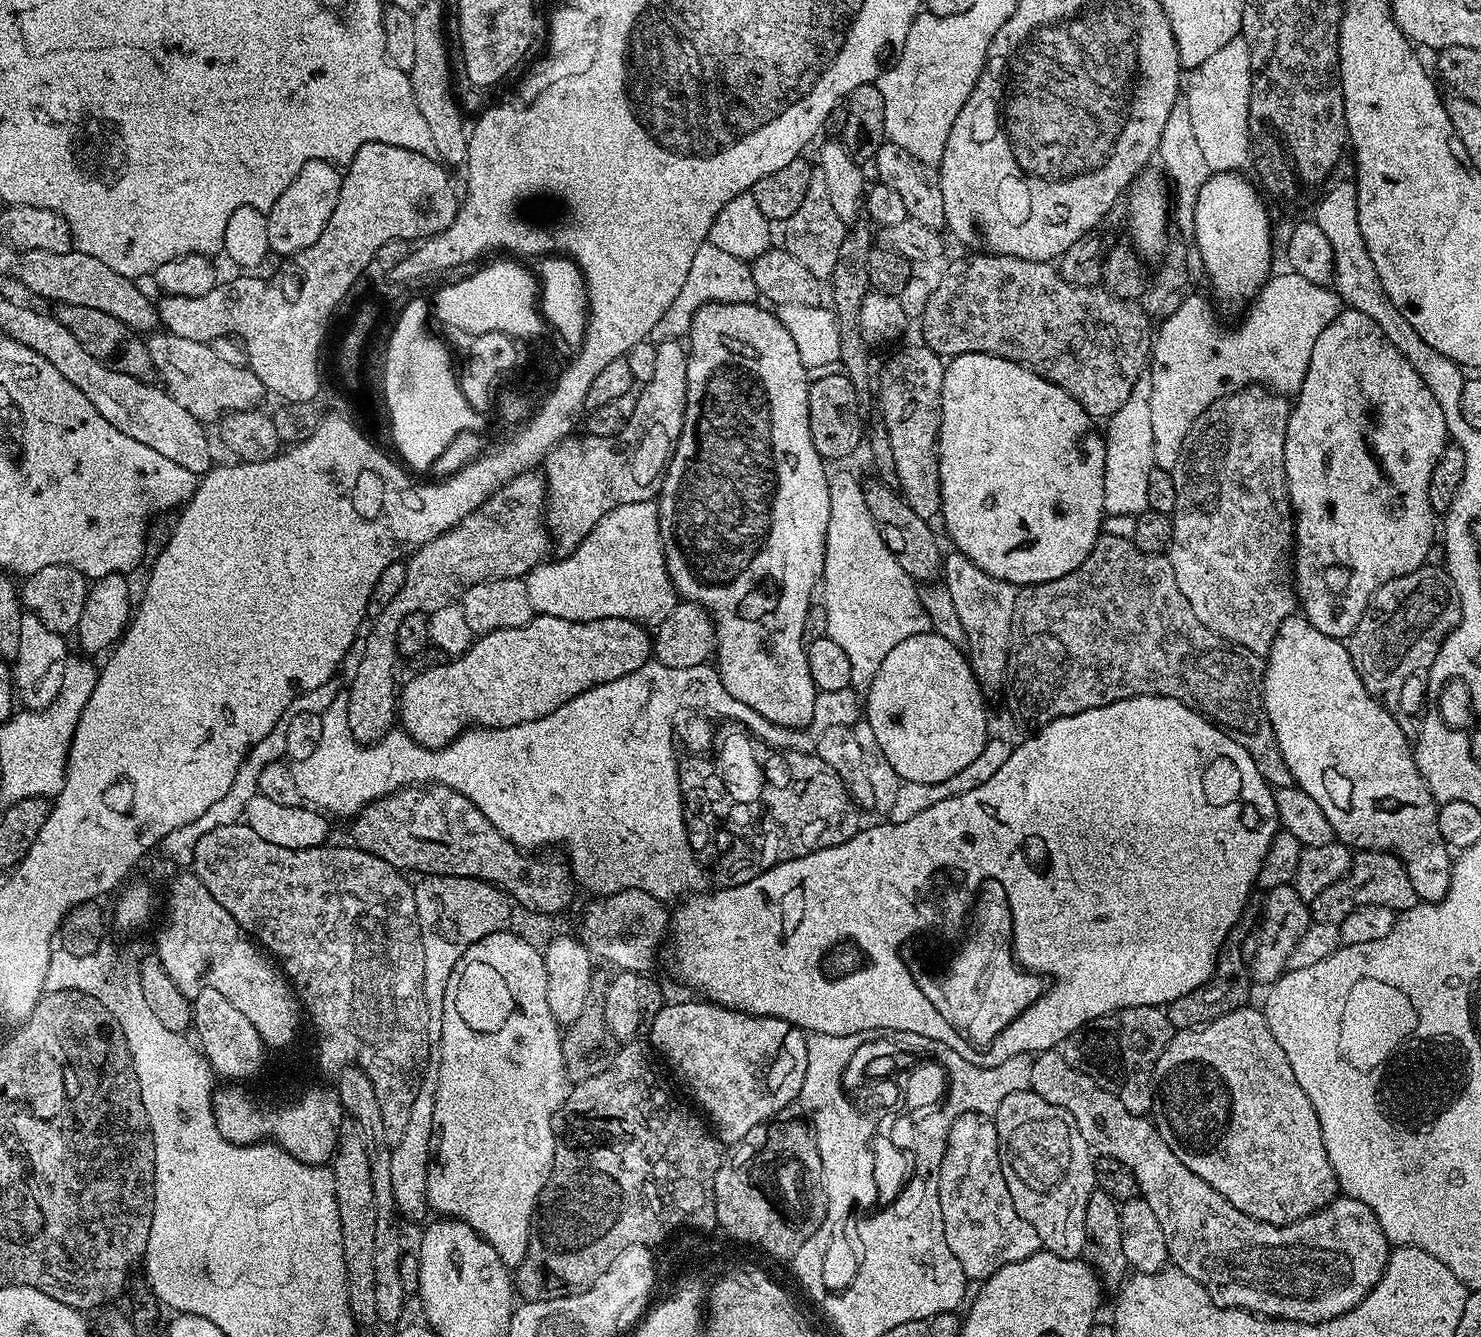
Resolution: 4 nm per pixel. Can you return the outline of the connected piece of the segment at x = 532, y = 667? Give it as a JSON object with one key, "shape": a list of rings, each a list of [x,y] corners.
{"shape":[[[547,614],[533,615],[530,622],[521,628],[507,628],[506,630],[494,630],[484,636],[476,636],[473,644],[463,649],[449,664],[436,664],[417,676],[412,676],[405,682],[398,692],[398,720],[402,722],[403,731],[408,733],[414,744],[420,744],[424,748],[444,748],[451,740],[456,740],[461,732],[467,732],[469,728],[509,728],[510,726],[522,726],[522,722],[534,722],[538,718],[546,718],[546,714],[554,714],[558,706],[570,702],[570,698],[578,698],[586,690],[590,690],[599,684],[614,682],[626,674],[634,674],[634,670],[641,668],[643,664],[653,659],[652,636],[649,629],[642,624],[627,620],[625,617],[600,617],[596,621],[567,621],[566,618],[550,617]]]}

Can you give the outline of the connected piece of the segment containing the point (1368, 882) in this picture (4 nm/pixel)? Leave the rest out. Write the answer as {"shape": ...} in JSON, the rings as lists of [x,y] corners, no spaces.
{"shape":[[[1360,850],[1352,857],[1350,870],[1334,886],[1326,886],[1318,898],[1310,901],[1312,919],[1317,924],[1339,925],[1355,908],[1367,904],[1384,904],[1393,912],[1409,912],[1418,903],[1414,890],[1414,882],[1410,882],[1410,874],[1404,863],[1391,852]]]}

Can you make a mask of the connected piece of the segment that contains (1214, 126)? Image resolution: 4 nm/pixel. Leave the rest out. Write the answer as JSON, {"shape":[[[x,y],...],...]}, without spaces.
{"shape":[[[1237,38],[1226,42],[1226,46],[1222,46],[1222,50],[1216,51],[1212,57],[1206,58],[1206,62],[1202,62],[1197,68],[1191,69],[1189,78],[1186,80],[1186,101],[1190,110],[1191,125],[1194,126],[1194,135],[1198,138],[1199,149],[1203,151],[1203,157],[1211,173],[1213,172],[1236,172],[1244,163],[1250,160],[1250,141],[1248,138],[1248,119],[1250,118],[1250,86],[1252,85],[1252,71],[1250,70],[1250,50],[1246,46],[1243,38]]]}

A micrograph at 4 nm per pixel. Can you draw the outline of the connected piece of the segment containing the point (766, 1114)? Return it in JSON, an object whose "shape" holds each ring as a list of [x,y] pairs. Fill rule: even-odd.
{"shape":[[[703,998],[692,999],[696,1000],[680,1000],[677,1004],[668,1002],[658,1010],[652,1023],[650,1044],[659,1055],[660,1052],[664,1055],[681,1086],[696,1099],[695,1107],[706,1117],[721,1145],[735,1146],[754,1130],[754,1126],[768,1123],[779,1117],[783,1108],[797,1103],[806,1078],[806,1033],[803,1028],[795,1028],[790,1022],[773,1016],[751,1016]]]}

